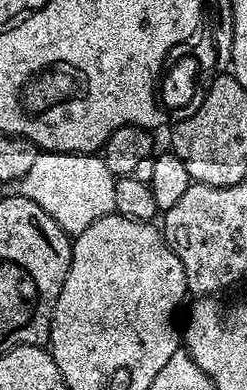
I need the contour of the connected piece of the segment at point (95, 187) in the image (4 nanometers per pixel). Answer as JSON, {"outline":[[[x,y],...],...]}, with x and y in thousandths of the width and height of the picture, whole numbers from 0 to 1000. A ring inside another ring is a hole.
{"outline":[[[162,387],[138,403],[138,423],[105,433],[73,464],[77,497],[101,500],[154,536],[202,546],[219,567],[283,608],[316,605],[332,587],[364,587],[381,567],[457,549],[462,474],[474,451],[429,433],[429,413],[401,395],[320,397],[316,392],[235,392]]]}

